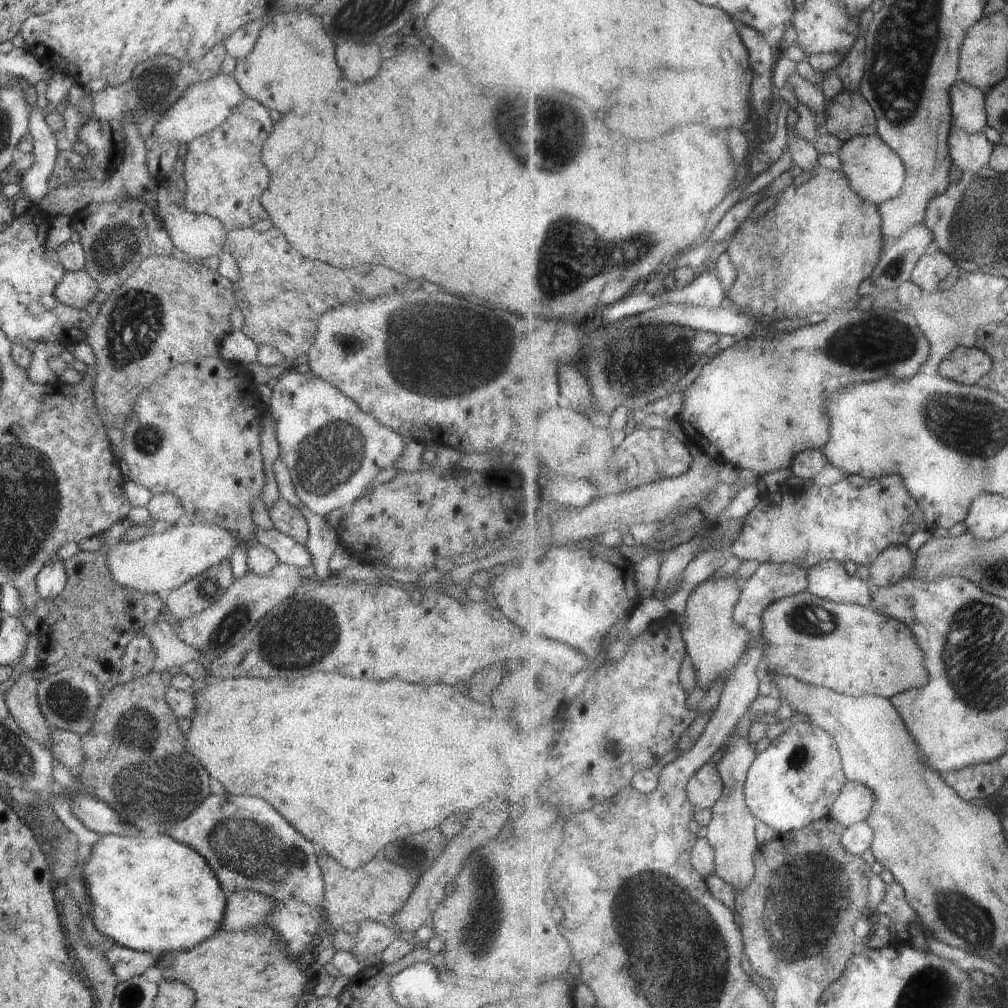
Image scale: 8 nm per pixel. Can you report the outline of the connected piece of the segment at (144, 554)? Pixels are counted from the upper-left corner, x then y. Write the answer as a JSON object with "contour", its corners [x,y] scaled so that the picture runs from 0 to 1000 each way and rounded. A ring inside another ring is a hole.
{"contour":[[[124,514],[103,528],[101,548],[105,552],[112,575],[121,582],[139,588],[167,589],[210,562],[227,556],[237,542],[232,530],[211,519],[189,519],[182,516],[178,520],[155,525],[140,536],[121,538],[120,533],[129,523],[129,517]]]}

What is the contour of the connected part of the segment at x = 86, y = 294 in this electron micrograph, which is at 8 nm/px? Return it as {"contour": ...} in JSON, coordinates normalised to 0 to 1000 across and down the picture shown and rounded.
{"contour":[[[84,268],[64,270],[55,285],[55,296],[63,303],[85,307],[97,288],[95,280]]]}

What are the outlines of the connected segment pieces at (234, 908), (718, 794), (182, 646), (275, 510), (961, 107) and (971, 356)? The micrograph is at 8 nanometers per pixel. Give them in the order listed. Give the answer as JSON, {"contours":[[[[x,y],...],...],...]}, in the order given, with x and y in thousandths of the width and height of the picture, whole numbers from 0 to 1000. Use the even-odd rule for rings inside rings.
{"contours":[[[[247,882],[226,885],[220,921],[224,924],[250,923],[256,917],[264,915],[272,899],[269,890]]],[[[704,756],[689,772],[687,772],[684,790],[691,804],[707,803],[718,791],[718,784],[719,777],[712,759]]],[[[162,616],[147,619],[137,627],[145,630],[152,640],[152,665],[162,667],[171,662],[181,662],[183,659],[199,654],[199,648],[188,642],[176,631],[175,622]]],[[[278,494],[266,505],[266,510],[271,519],[271,525],[303,542],[307,527],[305,517],[296,502],[288,501],[281,494]]],[[[952,77],[943,90],[946,124],[961,133],[974,132],[982,125],[978,91]]],[[[952,347],[952,351],[944,351],[940,359],[937,359],[937,371],[940,375],[950,375],[952,379],[974,379],[980,375],[980,369],[984,367],[986,359],[984,353],[976,347]]]]}

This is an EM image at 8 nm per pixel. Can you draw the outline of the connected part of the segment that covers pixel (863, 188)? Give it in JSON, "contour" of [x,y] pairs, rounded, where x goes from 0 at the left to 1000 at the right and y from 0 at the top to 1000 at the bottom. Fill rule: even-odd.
{"contour":[[[872,134],[852,135],[838,140],[833,149],[835,169],[844,177],[845,187],[867,202],[877,202],[895,192],[899,183],[896,157]]]}

